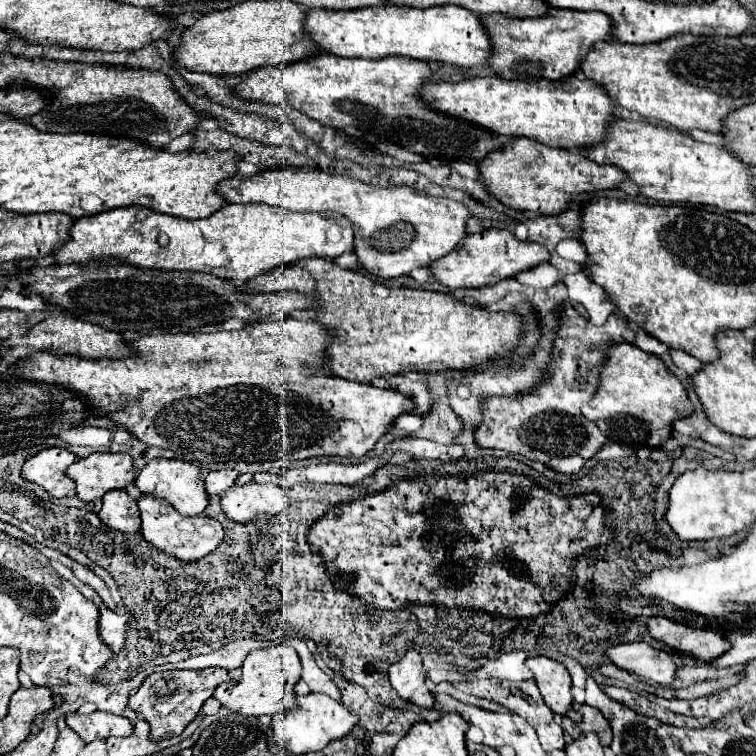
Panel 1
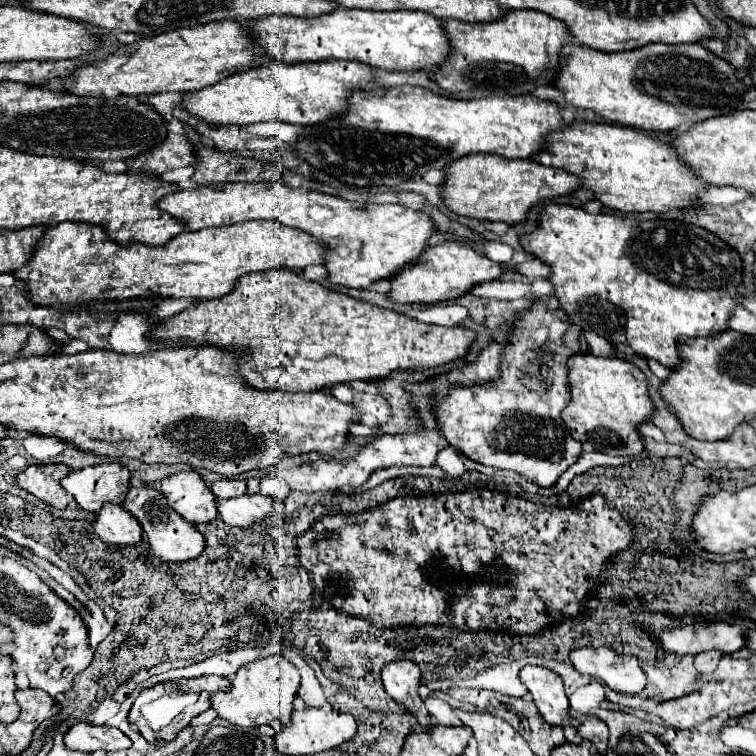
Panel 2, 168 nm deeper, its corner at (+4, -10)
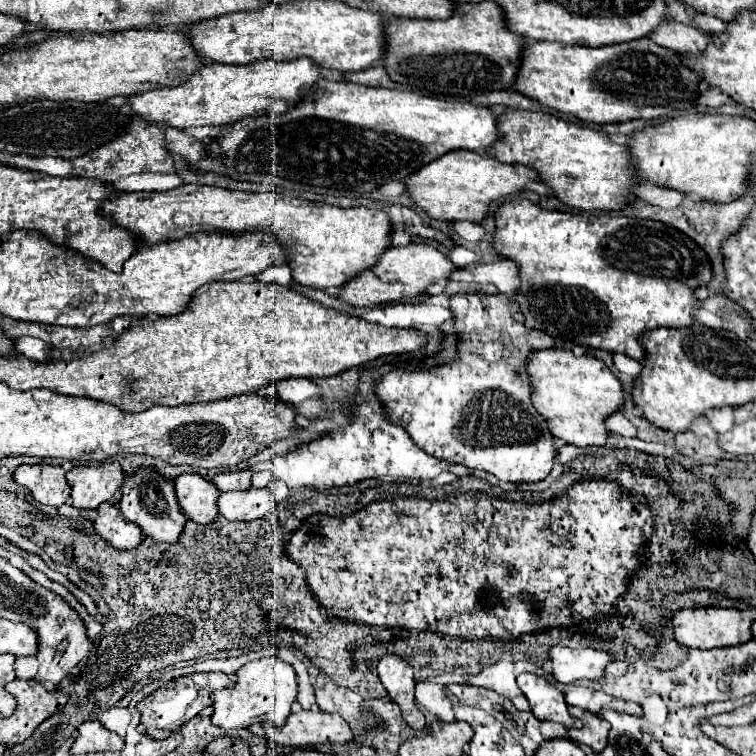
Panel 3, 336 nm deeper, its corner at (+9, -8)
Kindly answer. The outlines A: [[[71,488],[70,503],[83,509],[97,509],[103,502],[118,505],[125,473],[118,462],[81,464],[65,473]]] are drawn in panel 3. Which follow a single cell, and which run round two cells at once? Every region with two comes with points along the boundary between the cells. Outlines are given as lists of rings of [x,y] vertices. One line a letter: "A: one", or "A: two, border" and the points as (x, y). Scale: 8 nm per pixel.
A: one

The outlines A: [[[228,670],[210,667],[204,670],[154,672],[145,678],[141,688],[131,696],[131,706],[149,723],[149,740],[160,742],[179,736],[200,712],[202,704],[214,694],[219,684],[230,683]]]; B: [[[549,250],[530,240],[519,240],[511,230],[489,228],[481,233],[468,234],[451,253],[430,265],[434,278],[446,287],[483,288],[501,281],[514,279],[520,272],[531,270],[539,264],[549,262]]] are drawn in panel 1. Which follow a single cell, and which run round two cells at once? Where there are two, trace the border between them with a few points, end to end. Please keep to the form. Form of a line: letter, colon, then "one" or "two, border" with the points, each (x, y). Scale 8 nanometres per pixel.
A: one
B: one

